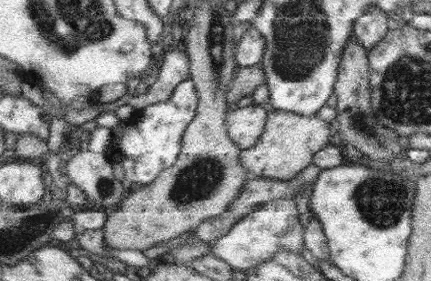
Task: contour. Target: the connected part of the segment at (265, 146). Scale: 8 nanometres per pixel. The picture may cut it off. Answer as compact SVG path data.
M271 108L262 138L255 146L242 150L239 163L250 177L287 181L314 164L314 155L329 145L332 134L329 123L318 114L301 115Z

